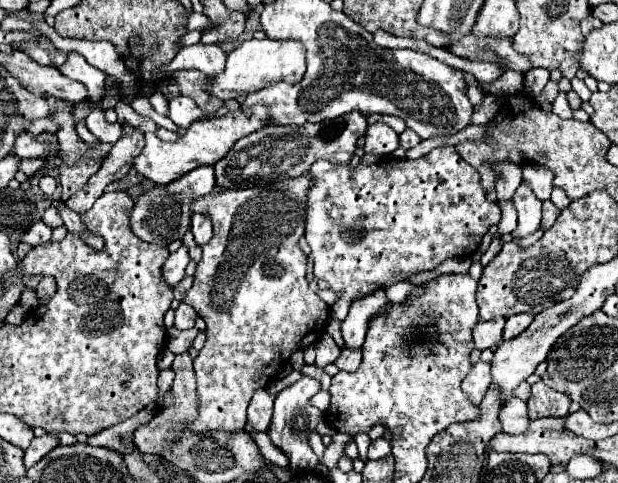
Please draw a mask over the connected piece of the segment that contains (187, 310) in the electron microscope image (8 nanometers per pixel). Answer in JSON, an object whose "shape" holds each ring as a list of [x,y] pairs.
{"shape":[[[181,302],[181,304],[177,306],[177,310],[175,310],[175,328],[179,328],[179,330],[193,328],[193,326],[195,326],[195,318],[197,318],[195,310],[193,310],[189,304]]]}

